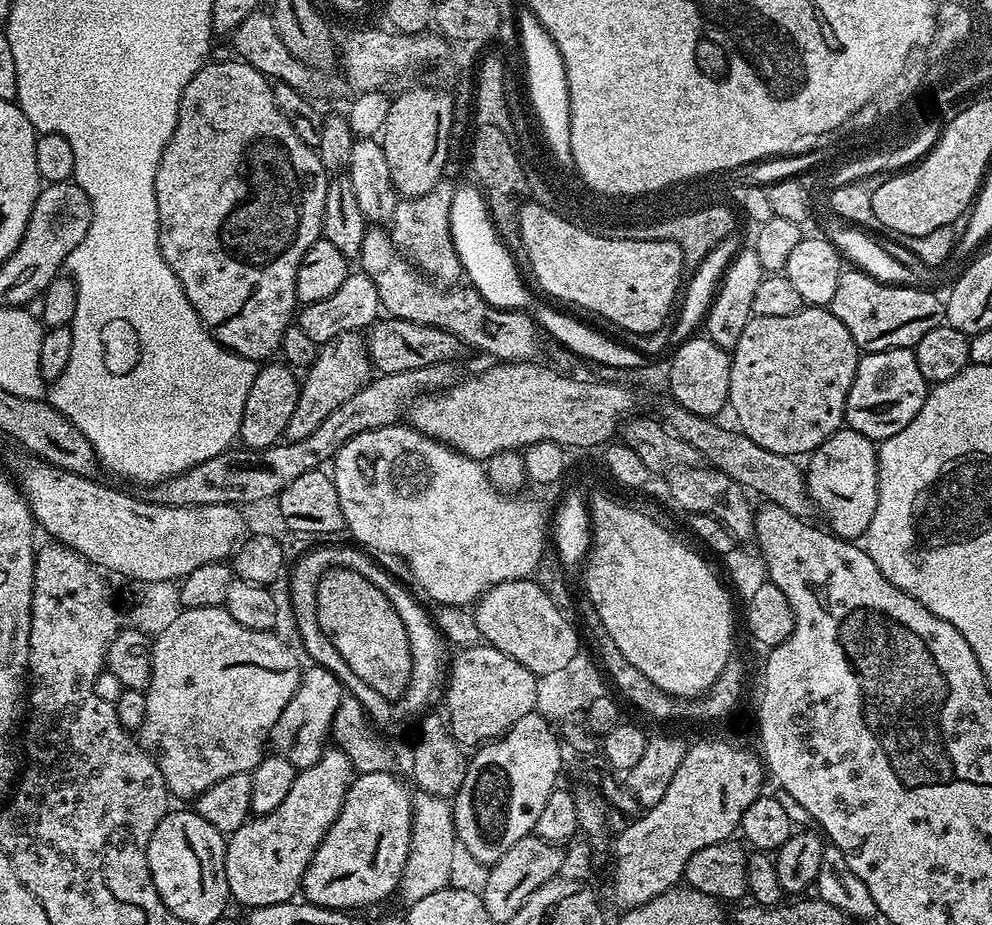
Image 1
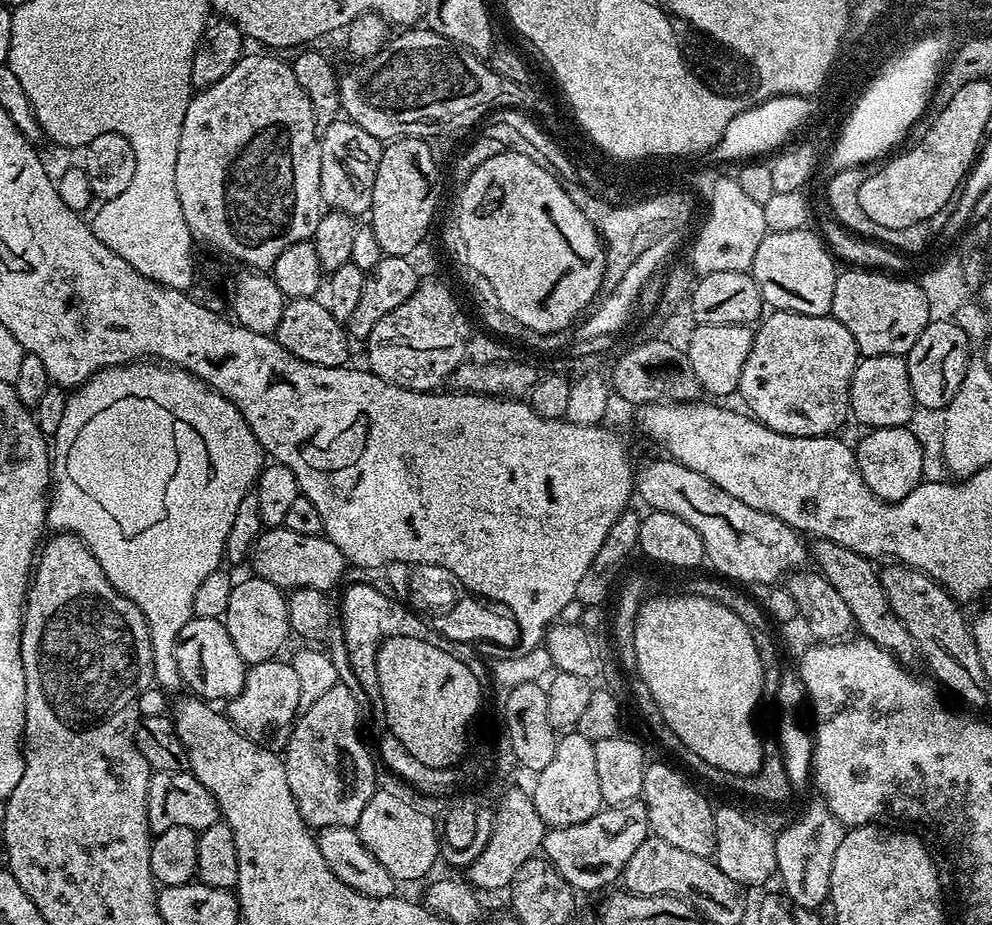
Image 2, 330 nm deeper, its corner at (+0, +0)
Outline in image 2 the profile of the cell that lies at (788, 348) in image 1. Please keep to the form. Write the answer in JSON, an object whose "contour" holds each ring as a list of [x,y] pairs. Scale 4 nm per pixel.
{"contour":[[[776,310],[765,315],[755,329],[752,349],[746,358],[746,366],[742,366],[738,392],[748,403],[747,411],[770,430],[787,436],[831,436],[839,433],[844,419],[849,419],[852,375],[857,363],[856,343],[850,338],[850,330],[831,314],[807,316]]]}

